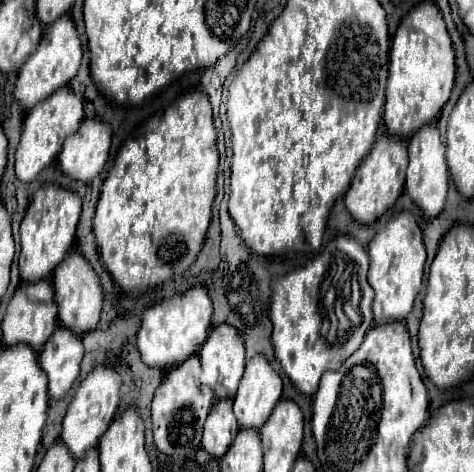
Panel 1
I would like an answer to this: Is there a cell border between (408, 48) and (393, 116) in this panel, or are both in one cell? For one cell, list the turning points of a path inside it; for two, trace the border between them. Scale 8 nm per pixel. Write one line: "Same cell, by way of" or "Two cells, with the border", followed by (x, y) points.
Same cell, by way of (407, 81), (393, 96)

